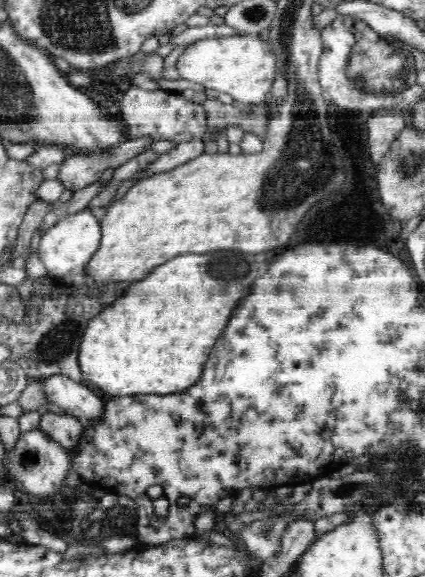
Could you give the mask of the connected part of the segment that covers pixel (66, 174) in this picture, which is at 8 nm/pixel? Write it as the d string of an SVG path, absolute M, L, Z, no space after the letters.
M141 137L129 140L101 156L67 157L60 165L57 178L64 185L64 189L76 192L97 182L103 171L113 172L121 163L147 152L154 144L153 137Z

